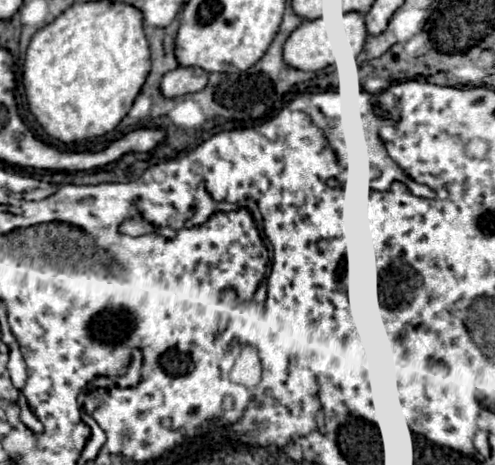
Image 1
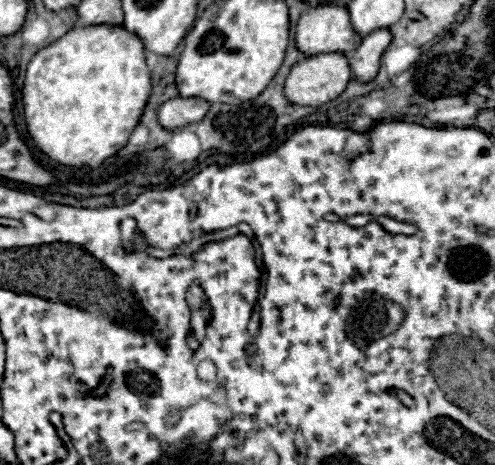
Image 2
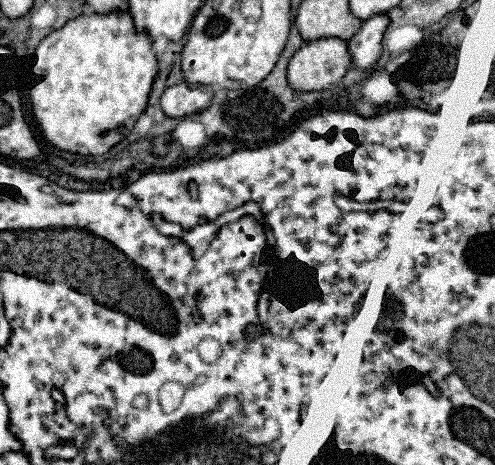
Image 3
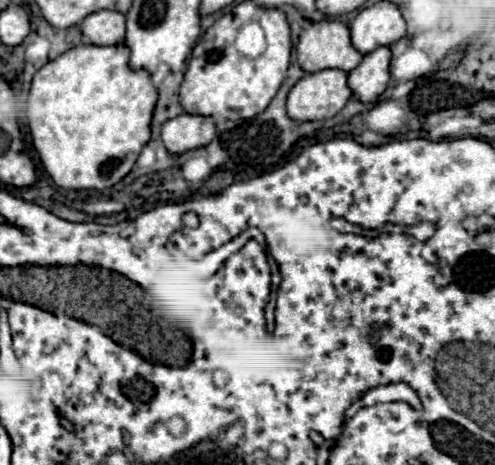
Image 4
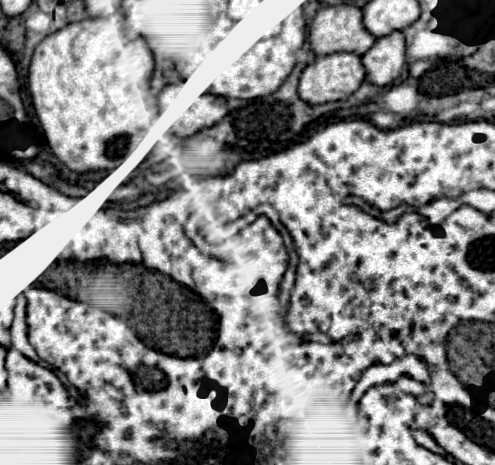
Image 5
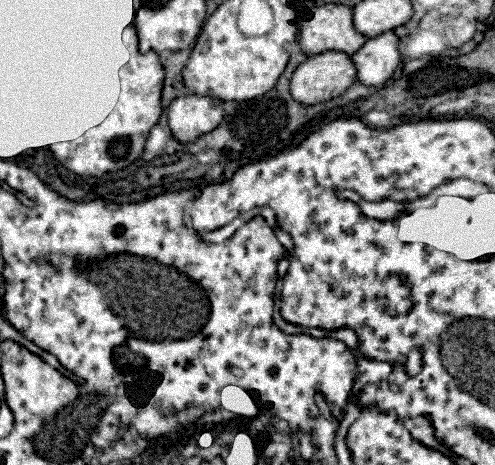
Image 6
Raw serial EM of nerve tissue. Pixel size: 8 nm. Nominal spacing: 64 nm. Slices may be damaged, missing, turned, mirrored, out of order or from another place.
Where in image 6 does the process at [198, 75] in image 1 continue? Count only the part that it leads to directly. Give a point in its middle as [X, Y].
[190, 117]

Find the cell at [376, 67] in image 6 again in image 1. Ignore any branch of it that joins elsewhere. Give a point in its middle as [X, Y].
[386, 4]

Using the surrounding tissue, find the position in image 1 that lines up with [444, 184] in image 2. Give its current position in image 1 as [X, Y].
[460, 144]

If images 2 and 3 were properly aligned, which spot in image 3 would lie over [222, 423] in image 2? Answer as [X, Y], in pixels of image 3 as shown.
[222, 404]

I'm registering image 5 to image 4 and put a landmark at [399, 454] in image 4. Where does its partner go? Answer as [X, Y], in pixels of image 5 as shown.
[408, 433]

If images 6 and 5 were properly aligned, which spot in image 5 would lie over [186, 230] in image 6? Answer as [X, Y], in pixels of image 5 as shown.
[196, 241]

